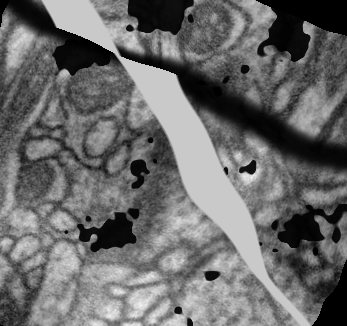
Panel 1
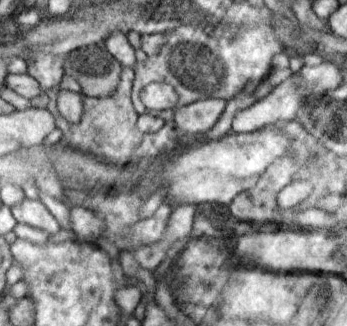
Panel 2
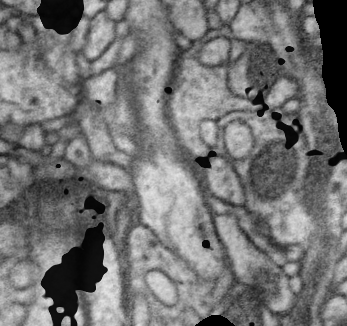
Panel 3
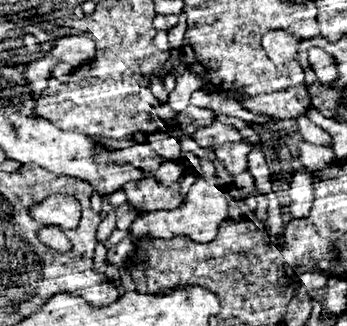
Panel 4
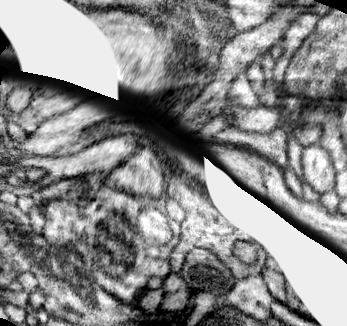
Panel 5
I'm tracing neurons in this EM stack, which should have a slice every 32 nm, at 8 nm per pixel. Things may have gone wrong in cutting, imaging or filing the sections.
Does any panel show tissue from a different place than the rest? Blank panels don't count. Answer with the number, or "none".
4

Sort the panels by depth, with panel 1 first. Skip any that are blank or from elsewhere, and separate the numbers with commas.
1, 2, 3, 5

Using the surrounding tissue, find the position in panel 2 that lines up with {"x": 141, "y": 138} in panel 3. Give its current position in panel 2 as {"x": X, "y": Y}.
{"x": 144, "y": 191}

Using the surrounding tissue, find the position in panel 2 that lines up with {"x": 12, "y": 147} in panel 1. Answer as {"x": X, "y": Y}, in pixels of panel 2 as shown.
{"x": 109, "y": 25}

